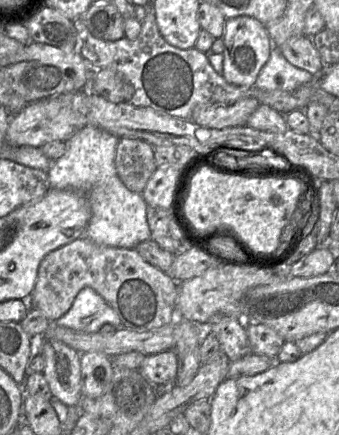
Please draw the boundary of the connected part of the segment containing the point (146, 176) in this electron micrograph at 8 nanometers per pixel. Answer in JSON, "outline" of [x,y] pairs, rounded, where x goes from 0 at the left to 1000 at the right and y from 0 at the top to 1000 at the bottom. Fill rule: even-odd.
{"outline":[[[351,317],[336,375],[357,416],[401,444],[422,441],[463,389],[454,338],[404,317]]]}

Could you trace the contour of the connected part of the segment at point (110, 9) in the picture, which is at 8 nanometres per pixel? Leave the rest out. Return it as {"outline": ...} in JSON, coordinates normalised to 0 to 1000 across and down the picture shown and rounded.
{"outline":[[[330,2],[274,5],[233,41],[283,87],[342,94],[369,85],[366,41]]]}

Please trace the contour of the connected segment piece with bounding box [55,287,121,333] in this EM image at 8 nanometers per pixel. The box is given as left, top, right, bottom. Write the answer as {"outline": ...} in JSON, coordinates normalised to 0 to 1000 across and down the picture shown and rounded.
{"outline":[[[268,660],[242,662],[206,710],[162,736],[174,749],[251,766],[283,766],[307,745],[357,752],[357,736],[333,708]]]}

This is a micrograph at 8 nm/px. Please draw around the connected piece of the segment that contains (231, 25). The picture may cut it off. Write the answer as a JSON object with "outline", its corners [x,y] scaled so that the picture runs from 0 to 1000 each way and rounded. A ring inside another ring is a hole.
{"outline":[[[737,37],[670,41],[658,78],[661,138],[655,175],[681,193],[746,198],[773,154],[794,136],[802,115],[802,92],[785,60]]]}

